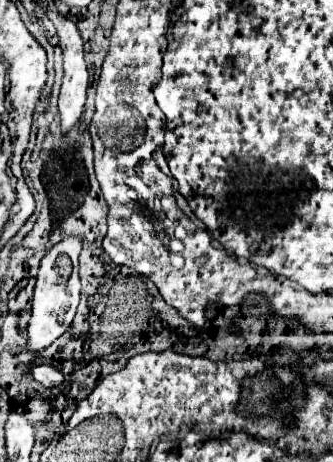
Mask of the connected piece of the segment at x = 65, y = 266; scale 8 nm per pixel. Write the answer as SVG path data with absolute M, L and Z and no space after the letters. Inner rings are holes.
M69 235L61 243L53 245L47 251L47 255L41 259L37 285L35 285L35 293L33 293L33 315L29 319L29 329L27 329L29 331L27 349L31 353L39 353L45 347L49 347L59 335L63 335L69 329L69 325L75 317L75 309L79 305L79 291L81 291L79 263L77 263L81 249L83 249L81 237Z

